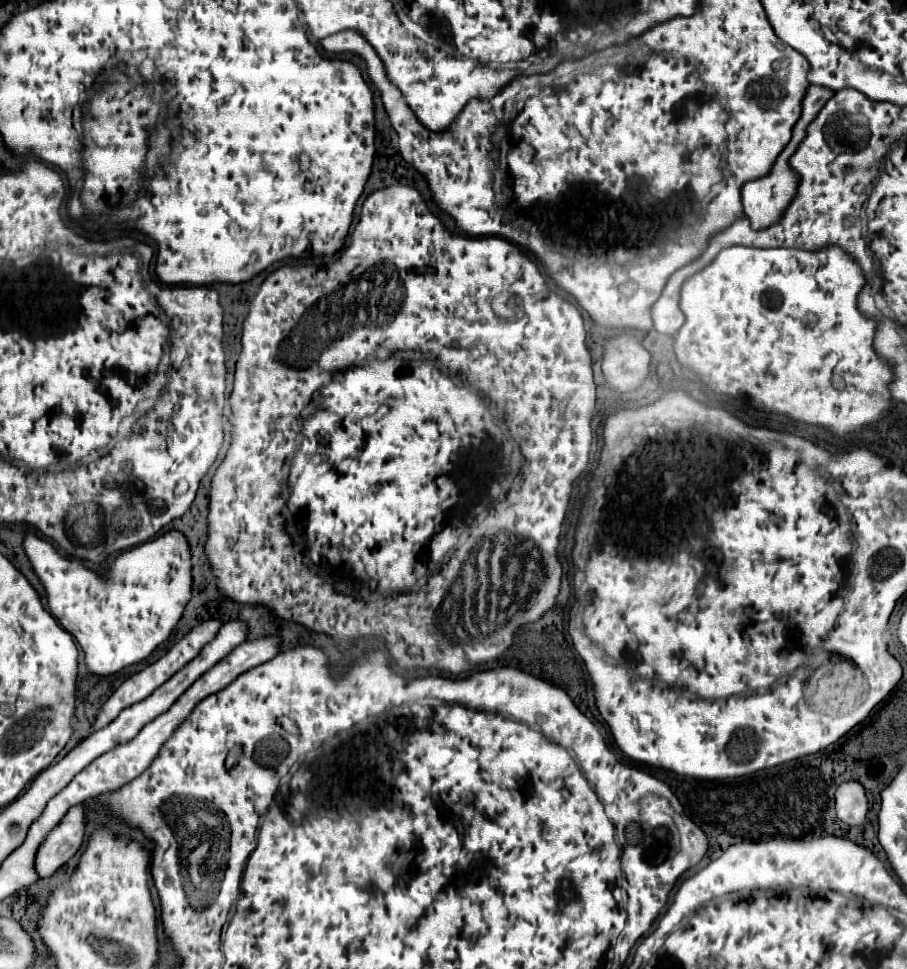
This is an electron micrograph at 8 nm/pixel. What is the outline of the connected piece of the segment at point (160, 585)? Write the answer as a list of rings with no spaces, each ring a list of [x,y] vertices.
[[[177,531],[121,553],[107,579],[61,557],[51,543],[35,535],[27,535],[23,547],[47,591],[50,612],[81,643],[87,669],[95,675],[111,675],[145,659],[171,635],[191,599],[189,545]]]

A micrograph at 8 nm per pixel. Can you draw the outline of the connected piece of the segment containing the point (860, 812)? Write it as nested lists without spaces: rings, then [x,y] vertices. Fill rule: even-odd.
[[[857,781],[841,783],[835,791],[835,813],[837,819],[847,825],[863,825],[867,819],[867,797],[865,789]]]

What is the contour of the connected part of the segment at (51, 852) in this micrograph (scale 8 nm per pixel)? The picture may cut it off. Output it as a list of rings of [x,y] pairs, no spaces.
[[[71,807],[67,815],[57,823],[53,831],[41,841],[35,853],[35,871],[37,875],[51,877],[57,869],[61,869],[79,849],[85,835],[83,827],[83,807]]]

